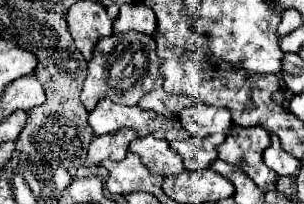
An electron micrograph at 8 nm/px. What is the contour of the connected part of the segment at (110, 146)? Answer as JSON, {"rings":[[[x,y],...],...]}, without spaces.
{"rings":[[[124,129],[122,133],[114,133],[114,135],[94,137],[90,147],[88,147],[86,165],[98,165],[98,163],[102,163],[106,159],[112,159],[112,161],[124,159],[130,141],[134,141],[136,137],[138,135],[132,129]]]}

